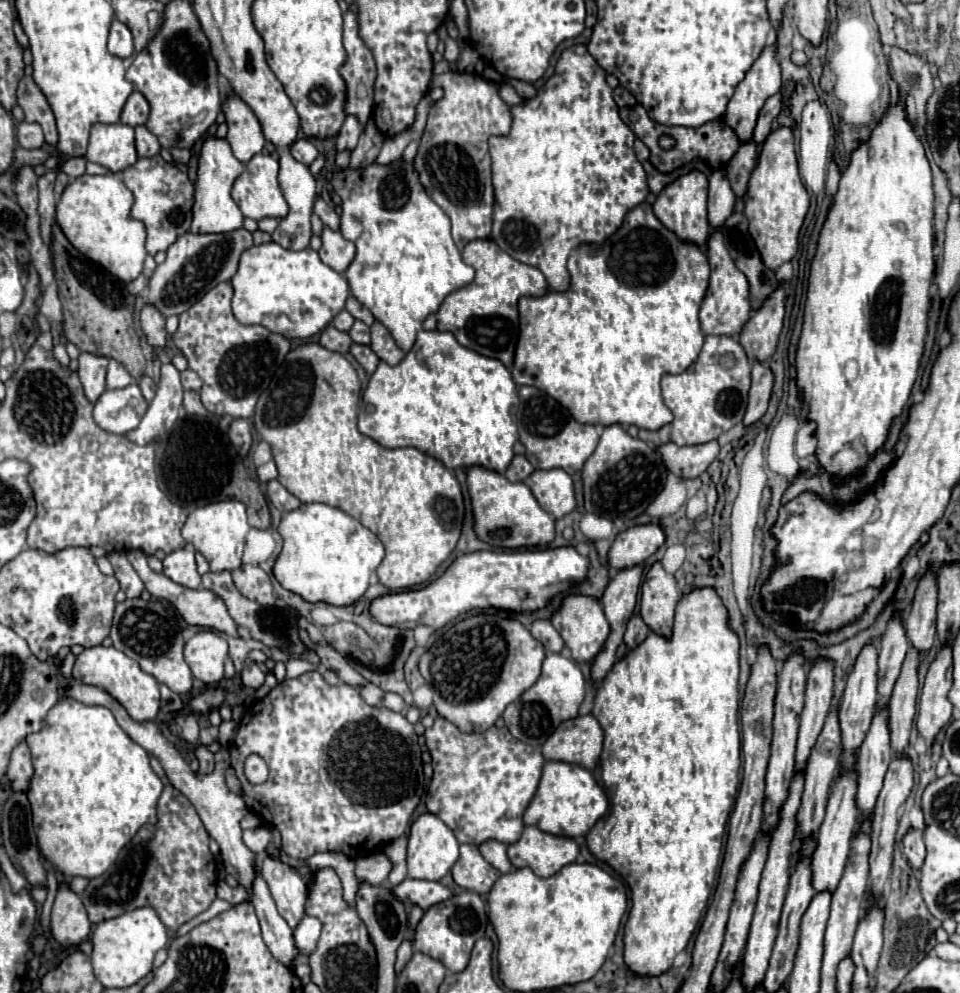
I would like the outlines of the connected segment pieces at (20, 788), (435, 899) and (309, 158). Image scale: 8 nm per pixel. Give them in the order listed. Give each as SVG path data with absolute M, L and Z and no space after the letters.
M21 742L13 750L5 776L7 776L13 792L27 792L29 790L29 782L33 776L33 764L31 764L31 754L29 754L29 748L25 742Z
M405 878L399 886L393 888L395 896L401 902L411 902L419 904L423 910L431 908L433 904L439 904L447 898L451 898L453 890L449 886L443 886L441 882L429 882L429 880L413 880L413 878Z
M301 138L301 140L293 142L293 146L291 146L291 154L293 154L293 158L295 158L295 160L299 160L299 162L303 162L303 164L307 164L307 166L309 166L309 164L317 158L319 150L315 148L315 144L313 144L311 140Z

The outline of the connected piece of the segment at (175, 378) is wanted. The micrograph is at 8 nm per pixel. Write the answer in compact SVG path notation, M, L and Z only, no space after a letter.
M163 362L157 394L149 404L141 424L135 430L127 432L125 438L141 446L153 442L153 438L165 434L175 424L181 402L183 402L183 386L179 380L179 370L171 362Z

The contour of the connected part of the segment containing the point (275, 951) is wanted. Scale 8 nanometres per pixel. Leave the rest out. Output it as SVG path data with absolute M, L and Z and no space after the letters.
M255 868L255 880L251 886L251 904L255 906L257 918L261 922L263 940L265 940L267 948L279 962L283 962L285 966L291 966L291 960L297 958L299 952L295 950L295 942L291 938L291 928L277 912L275 902L269 894L269 888L267 888L265 880L261 878L259 868Z

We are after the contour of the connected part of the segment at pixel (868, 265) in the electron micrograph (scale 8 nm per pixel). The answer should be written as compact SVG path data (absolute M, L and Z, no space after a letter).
M899 100L897 104L889 104L883 118L871 132L867 142L861 142L857 150L853 150L849 166L841 172L839 190L833 198L833 204L829 208L827 220L823 224L823 230L819 234L819 244L815 258L811 262L811 274L809 274L809 286L807 286L807 302L805 302L805 314L803 314L803 330L799 338L799 350L797 350L797 384L799 390L805 396L805 402L809 406L809 420L817 424L815 436L817 436L817 454L819 464L827 466L831 474L835 474L835 482L863 470L863 464L883 446L887 440L887 430L891 426L891 420L901 414L913 382L917 378L921 354L923 354L923 342L927 334L927 316L929 316L929 288L931 278L935 272L935 260L933 260L933 182L931 182L931 168L929 160L925 156L925 146L917 136L917 130L913 122L907 118L907 108Z

